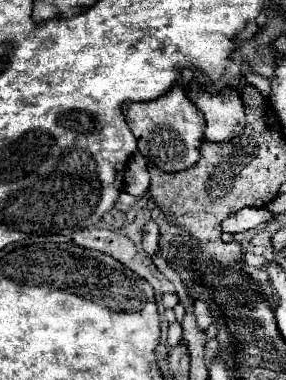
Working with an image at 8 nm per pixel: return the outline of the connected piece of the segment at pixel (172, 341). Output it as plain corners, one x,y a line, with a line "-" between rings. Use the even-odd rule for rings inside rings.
174,321
174,323
170,323
170,329
168,329
168,349
178,345
180,341
182,341
182,325
178,321

